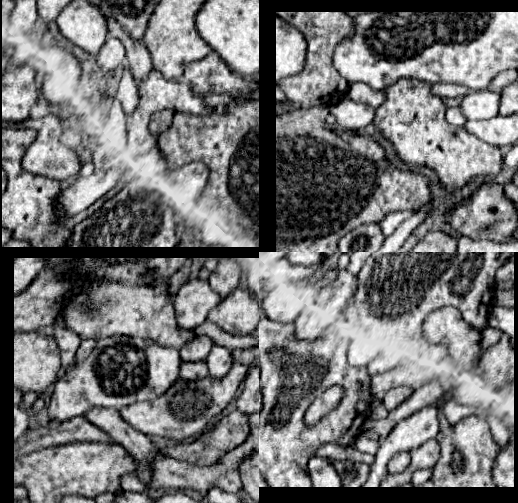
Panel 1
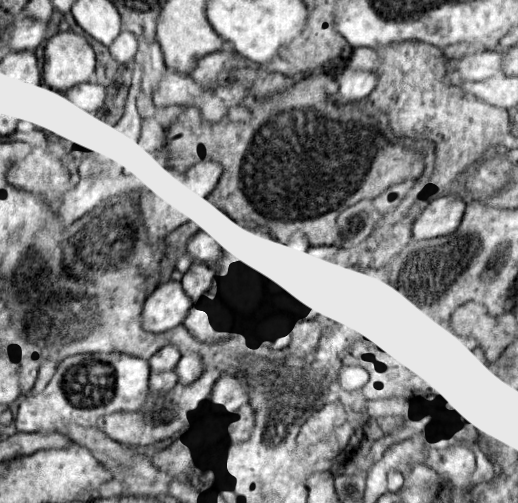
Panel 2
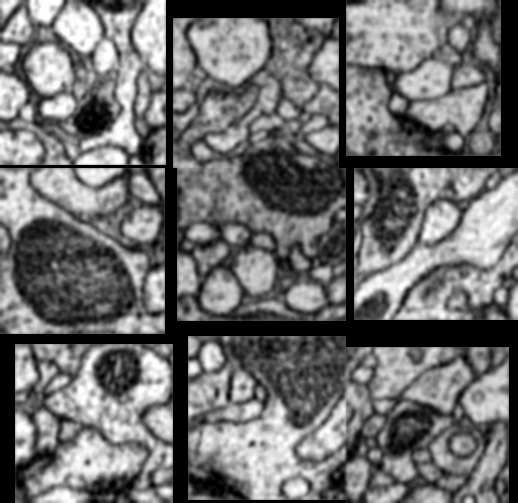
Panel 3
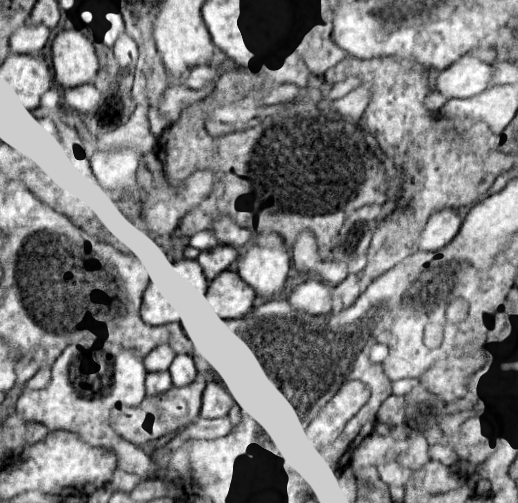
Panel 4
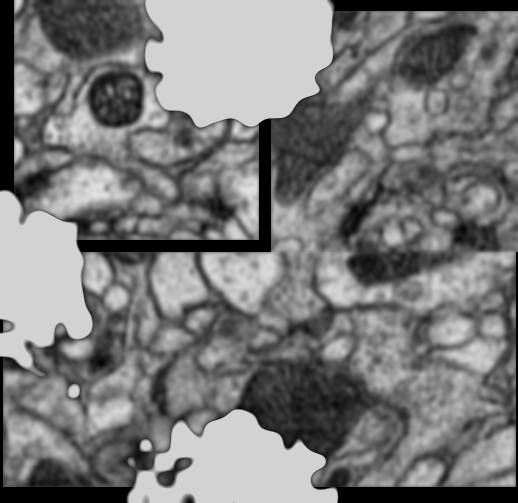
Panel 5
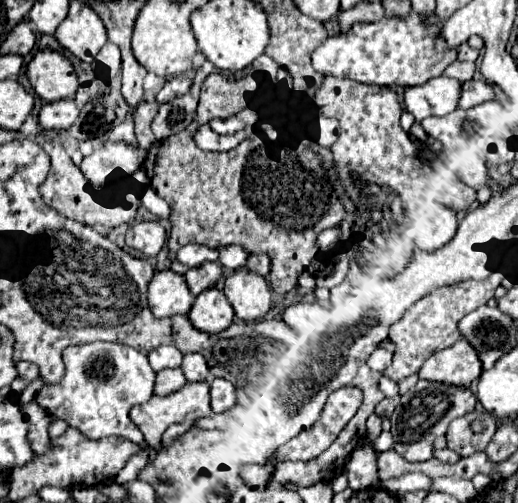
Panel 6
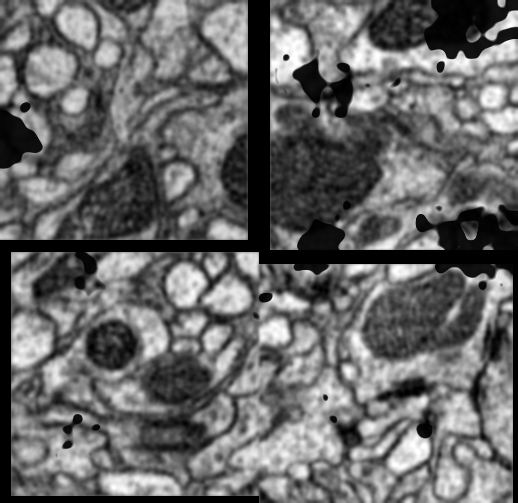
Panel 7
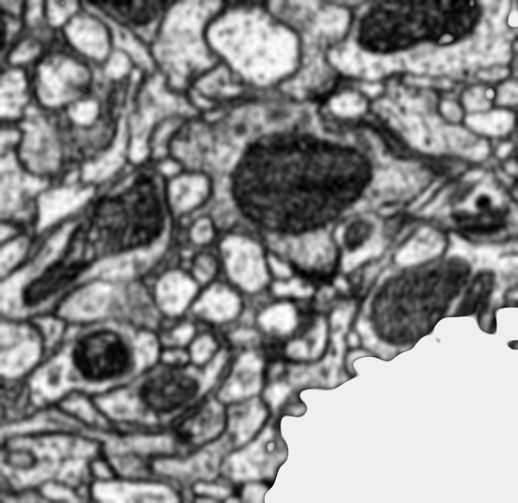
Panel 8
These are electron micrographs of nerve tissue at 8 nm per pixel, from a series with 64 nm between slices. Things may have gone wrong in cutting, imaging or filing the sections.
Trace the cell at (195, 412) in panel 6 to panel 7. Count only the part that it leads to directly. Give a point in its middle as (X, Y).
(172, 382)

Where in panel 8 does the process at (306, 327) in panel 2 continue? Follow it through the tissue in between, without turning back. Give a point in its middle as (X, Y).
(313, 346)

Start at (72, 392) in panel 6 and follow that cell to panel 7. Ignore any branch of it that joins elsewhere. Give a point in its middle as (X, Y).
(119, 340)

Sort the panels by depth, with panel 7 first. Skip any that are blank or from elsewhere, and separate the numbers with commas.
7, 8, 1, 2, 5, 4, 3, 6

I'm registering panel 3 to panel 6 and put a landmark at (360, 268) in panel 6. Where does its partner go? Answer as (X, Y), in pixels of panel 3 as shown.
(369, 246)

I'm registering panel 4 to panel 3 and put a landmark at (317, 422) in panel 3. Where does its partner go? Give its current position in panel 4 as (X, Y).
(313, 416)

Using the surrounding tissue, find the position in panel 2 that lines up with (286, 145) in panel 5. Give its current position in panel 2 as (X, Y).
(270, 395)

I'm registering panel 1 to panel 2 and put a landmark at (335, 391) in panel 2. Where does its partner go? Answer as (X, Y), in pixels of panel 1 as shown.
(343, 367)

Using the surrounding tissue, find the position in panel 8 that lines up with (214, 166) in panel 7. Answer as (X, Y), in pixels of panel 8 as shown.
(226, 178)

